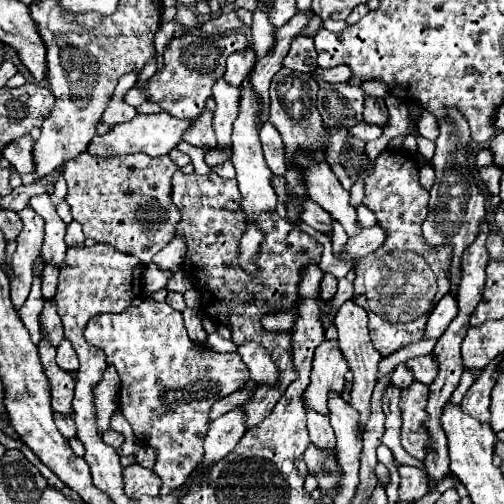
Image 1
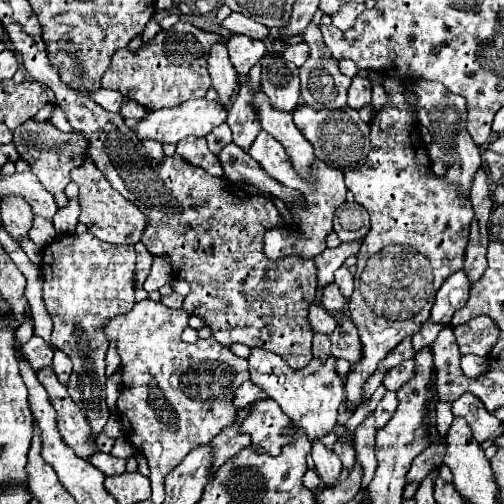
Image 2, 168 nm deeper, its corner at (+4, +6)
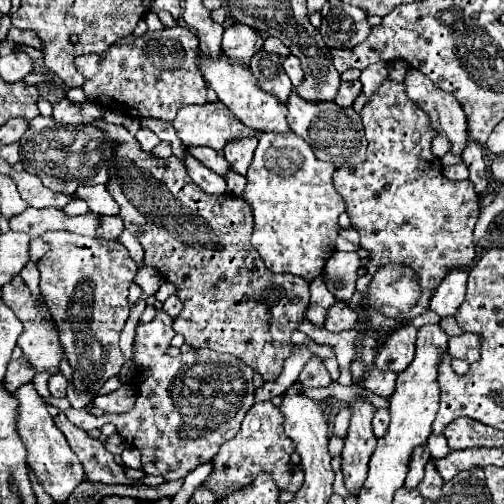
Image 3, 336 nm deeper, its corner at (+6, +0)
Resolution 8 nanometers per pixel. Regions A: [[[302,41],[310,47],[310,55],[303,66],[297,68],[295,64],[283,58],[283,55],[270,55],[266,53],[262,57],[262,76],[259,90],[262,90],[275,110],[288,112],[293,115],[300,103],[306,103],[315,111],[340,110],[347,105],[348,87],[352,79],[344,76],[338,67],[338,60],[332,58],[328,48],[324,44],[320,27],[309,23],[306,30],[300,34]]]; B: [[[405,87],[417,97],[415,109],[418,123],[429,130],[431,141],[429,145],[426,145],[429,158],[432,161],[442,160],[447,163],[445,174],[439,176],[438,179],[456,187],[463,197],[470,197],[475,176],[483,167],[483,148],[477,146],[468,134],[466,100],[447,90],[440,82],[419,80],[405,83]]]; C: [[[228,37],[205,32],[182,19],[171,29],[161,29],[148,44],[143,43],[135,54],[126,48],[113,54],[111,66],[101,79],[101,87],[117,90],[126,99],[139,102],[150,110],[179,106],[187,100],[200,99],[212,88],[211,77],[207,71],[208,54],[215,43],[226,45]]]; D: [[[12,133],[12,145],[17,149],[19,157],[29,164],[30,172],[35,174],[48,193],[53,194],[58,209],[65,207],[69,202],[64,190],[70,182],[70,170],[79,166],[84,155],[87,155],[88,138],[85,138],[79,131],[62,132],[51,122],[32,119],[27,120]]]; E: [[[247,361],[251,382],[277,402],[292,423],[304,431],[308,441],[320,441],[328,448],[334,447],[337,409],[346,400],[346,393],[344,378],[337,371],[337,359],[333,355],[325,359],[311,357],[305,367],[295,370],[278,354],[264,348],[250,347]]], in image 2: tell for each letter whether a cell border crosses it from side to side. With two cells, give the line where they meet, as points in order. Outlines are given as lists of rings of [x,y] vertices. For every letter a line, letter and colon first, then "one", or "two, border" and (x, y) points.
A: two, border (299, 68), (300, 98), (302, 102)
B: one
C: one
D: one
E: one

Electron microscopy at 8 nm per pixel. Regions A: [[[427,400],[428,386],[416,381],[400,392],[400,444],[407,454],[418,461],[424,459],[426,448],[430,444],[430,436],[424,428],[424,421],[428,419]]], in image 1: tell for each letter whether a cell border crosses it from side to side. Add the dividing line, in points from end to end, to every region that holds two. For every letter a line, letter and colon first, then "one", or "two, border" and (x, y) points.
A: one

